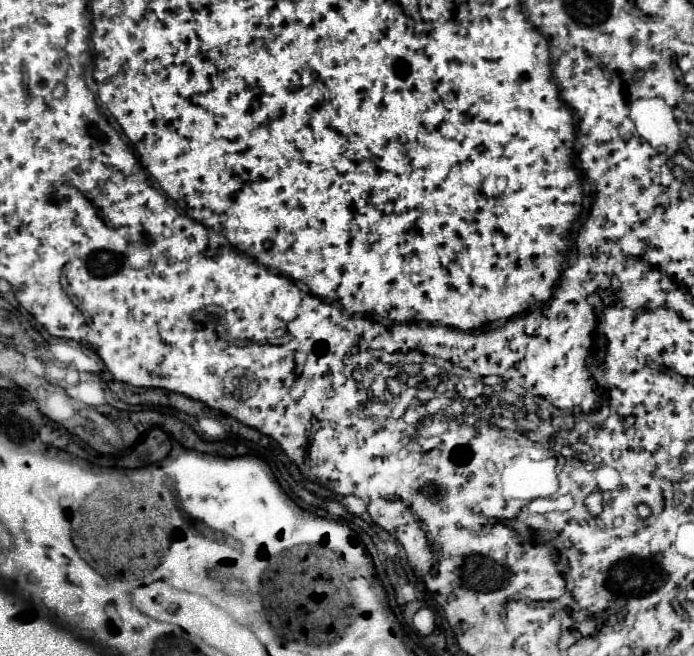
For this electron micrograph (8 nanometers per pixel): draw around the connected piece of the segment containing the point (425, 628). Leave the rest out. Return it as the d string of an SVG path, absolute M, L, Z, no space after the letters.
M420 608L414 614L414 628L422 634L422 636L430 636L434 632L434 614L428 608Z

